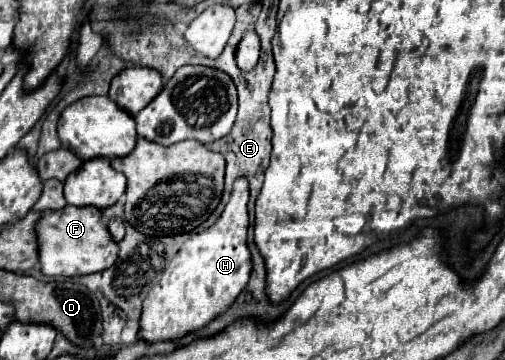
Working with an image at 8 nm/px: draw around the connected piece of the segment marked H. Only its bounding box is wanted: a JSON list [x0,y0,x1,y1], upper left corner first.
[140,178,252,340]

